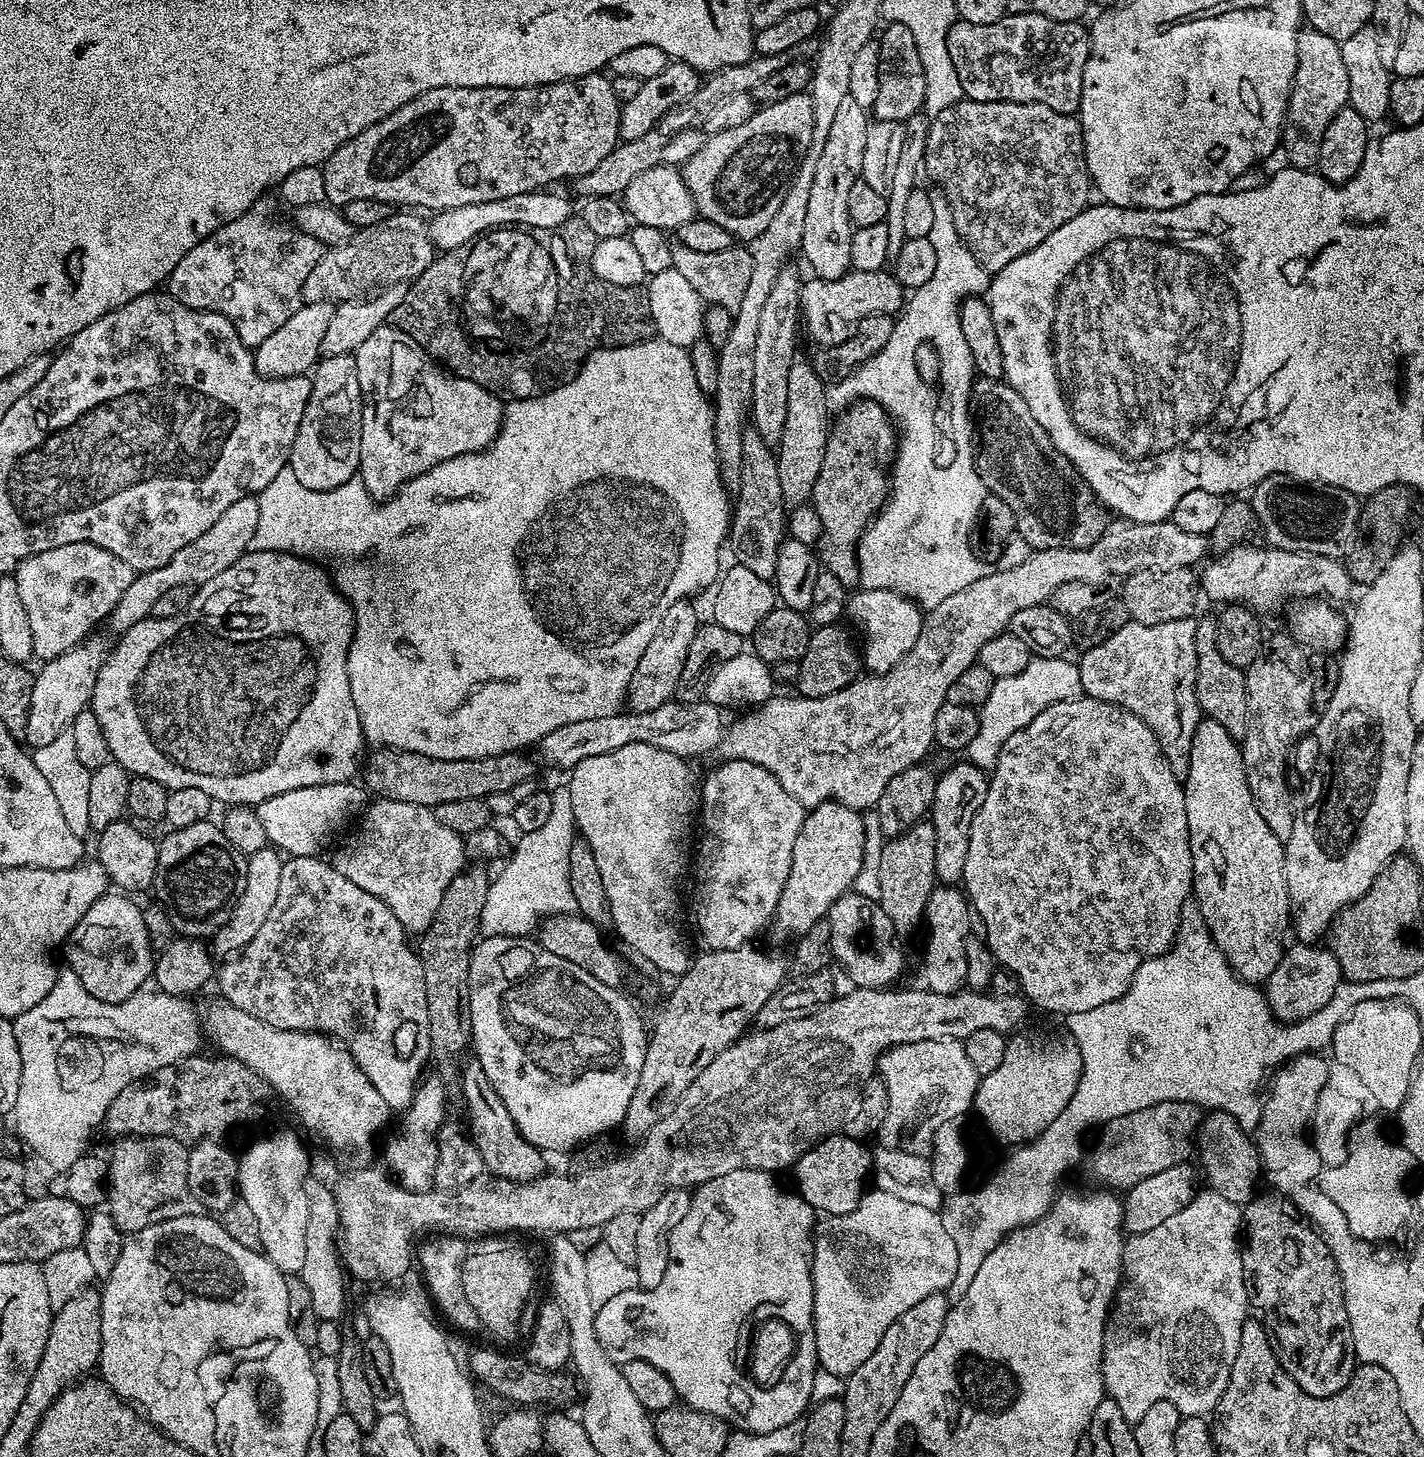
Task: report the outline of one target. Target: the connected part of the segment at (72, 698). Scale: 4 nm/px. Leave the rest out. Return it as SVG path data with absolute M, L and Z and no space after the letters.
M89 635L75 648L39 665L40 673L37 671L32 681L30 710L26 718L26 730L22 734L23 739L28 739L33 749L49 745L58 734L71 729L74 718L78 718L78 714L91 705L98 670L110 651L110 644L96 635Z

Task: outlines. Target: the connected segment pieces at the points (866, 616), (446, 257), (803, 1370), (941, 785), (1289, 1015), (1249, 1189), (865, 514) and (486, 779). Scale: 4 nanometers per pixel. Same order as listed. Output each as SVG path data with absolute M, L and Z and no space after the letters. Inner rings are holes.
M895 589L888 590L858 590L855 591L850 597L846 605L847 615L860 626L864 634L864 648L862 644L862 662L863 665L871 673L880 675L884 672L889 672L890 669L900 661L905 654L907 654L917 641L918 634L921 633L921 626L923 624L923 611L915 601L909 599L901 592Z
M473 240L471 244L458 246L449 252L440 252L439 255L433 259L432 265L427 268L422 275L417 276L415 280L407 285L402 302L398 302L398 306L394 306L391 323L398 330L410 334L410 338L414 338L414 342L418 342L418 346L422 346L426 349L437 364L447 368L449 372L453 372L456 376L466 378L470 382L478 382L487 392L493 392L495 396L499 396L505 401L511 402L514 400L543 398L546 393L554 391L559 384L571 380L572 377L580 371L582 367L581 362L589 359L593 352L597 350L615 350L618 346L637 344L638 341L647 340L655 333L656 328L651 318L647 294L645 289L640 286L614 286L614 282L602 282L602 278L598 278L594 280L592 286L582 288L582 290L574 290L574 292L572 292L572 302L558 302L558 300L560 300L560 294L558 294L560 284L562 284L564 280L568 282L568 278L566 278L568 272L566 272L566 270L568 270L568 268L578 268L578 262L576 262L574 258L570 258L564 266L552 268L552 278L554 278L554 280L552 280L552 282L554 282L552 288L554 288L554 290L552 290L552 288L550 288L550 292L546 290L546 296L554 292L554 300L542 300L542 314L538 314L538 316L536 316L534 312L522 314L522 310L514 310L514 306L510 306L512 302L500 300L500 292L504 292L504 290L500 290L500 288L494 290L494 280L498 280L498 276L494 276L494 274L496 274L494 270L504 268L504 260L496 262L496 256L504 256L504 252L502 252L502 254L496 254L496 246L484 246L482 242L477 242L476 240Z
M733 1170L731 1174L722 1174L722 1178L710 1178L710 1182L699 1185L692 1192L690 1210L686 1210L686 1218L682 1218L682 1222L678 1222L678 1226L674 1226L671 1234L668 1235L670 1262L666 1266L666 1275L663 1276L662 1282L658 1282L658 1286L653 1288L617 1294L611 1298L610 1302L596 1310L598 1342L602 1344L602 1350L606 1352L608 1359L621 1366L635 1360L650 1362L650 1366L662 1370L662 1374L666 1374L666 1378L670 1378L677 1397L683 1403L699 1412L726 1420L733 1429L741 1432L768 1432L779 1430L782 1426L789 1426L790 1422L803 1417L809 1411L814 1400L812 1391L816 1388L818 1361L814 1318L812 1317L814 1310L814 1286L812 1285L814 1220L812 1224L812 1216L814 1217L814 1210L795 1191L783 1192L776 1185L776 1180L777 1177L773 1173L762 1170ZM761 1318L770 1318L771 1320L783 1318L788 1324L793 1324L796 1327L800 1339L798 1354L796 1360L792 1360L792 1368L788 1368L788 1376L784 1376L784 1380L780 1384L776 1384L776 1388L771 1388L769 1392L760 1392L760 1388L752 1388L751 1382L742 1374L742 1357L744 1356L744 1343L748 1341L748 1324L759 1322Z
M971 762L963 763L939 773L930 813L930 823L934 826L934 870L937 881L944 886L956 886L963 881L966 850L970 850L970 830L988 789L985 769Z
M1296 942L1293 945L1285 951L1278 966L1274 966L1274 974L1270 974L1266 982L1268 1005L1273 1016L1281 1022L1310 1018L1310 1014L1322 1010L1326 1002L1334 998L1334 990L1342 983L1338 958L1334 958L1331 950L1316 944Z
M1212 1110L1201 1119L1198 1129L1198 1160L1199 1156L1203 1179L1204 1176L1208 1179L1207 1187L1222 1194L1226 1202L1243 1206L1257 1195L1256 1183L1262 1180L1260 1151L1256 1148L1255 1142L1240 1128L1238 1120L1229 1112Z
M875 402L853 403L843 409L839 416L840 421L831 425L822 462L822 474L818 474L818 482L814 482L810 503L816 509L818 518L822 518L824 532L818 545L820 563L830 574L834 574L834 578L838 578L838 582L842 582L845 588L852 590L860 582L860 537L890 496L890 469L898 451L898 432L886 409Z
M381 748L373 753L368 765L362 768L362 784L369 793L376 792L372 794L385 800L414 802L433 810L442 806L442 802L462 802L465 798L483 800L490 794L502 794L502 790L514 790L518 782L526 782L537 775L537 761L524 756L528 754L523 751L469 760L426 758L422 754L397 752L391 748Z

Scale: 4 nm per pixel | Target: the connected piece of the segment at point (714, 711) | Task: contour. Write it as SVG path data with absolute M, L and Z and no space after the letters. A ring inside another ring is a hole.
M669 702L645 712L616 710L611 714L582 718L582 722L558 726L558 730L550 730L550 734L543 736L538 745L539 759L544 759L552 768L571 770L578 766L578 762L586 762L586 758L598 758L598 754L610 754L610 750L618 750L634 742L646 742L650 746L658 746L658 750L670 750L670 754L675 756L693 758L711 748L713 751L719 745L726 727L726 720L720 715L721 709L707 702Z

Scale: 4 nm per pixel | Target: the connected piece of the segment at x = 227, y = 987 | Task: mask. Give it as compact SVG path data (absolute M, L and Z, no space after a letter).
M319 855L314 856L293 856L284 860L282 866L282 878L278 885L278 898L274 901L274 906L270 906L270 914L266 914L266 920L262 922L262 926L258 929L258 934L254 934L254 938L250 938L250 942L244 947L243 952L239 953L235 958L229 959L224 969L219 969L218 980L220 976L220 992L219 995L225 1000L229 1000L238 1010L246 1010L246 1014L254 1014L254 1018L262 1018L262 1022L266 1022L270 1026L278 1026L280 1030L300 1030L302 1032L323 1032L331 1034L343 1047L348 1049L348 1053L356 1059L356 1064L366 1074L366 1078L370 1078L370 1082L374 1086L374 1090L378 1090L378 1094L382 1094L382 1098L388 1103L389 1109L403 1110L410 1106L410 1102L416 1093L416 1086L420 1083L425 1075L424 1063L429 1063L432 1047L430 1046L430 1038L428 1037L428 1003L426 1002L426 982L422 978L422 966L420 965L420 957L408 945L410 940L409 933L404 931L403 926L398 922L398 918L394 918L394 914L390 910L390 906L386 906L386 902L382 902L378 898L374 898L374 894L366 894L366 890L362 890L362 886L354 886L354 882L350 882L350 878L346 878L342 874L338 874L338 870L332 867L327 859L321 858Z

